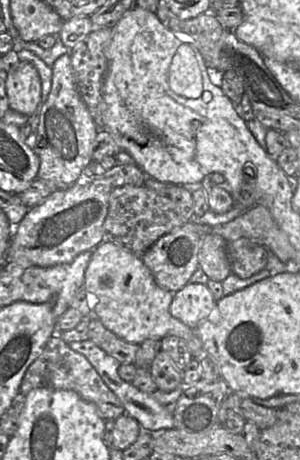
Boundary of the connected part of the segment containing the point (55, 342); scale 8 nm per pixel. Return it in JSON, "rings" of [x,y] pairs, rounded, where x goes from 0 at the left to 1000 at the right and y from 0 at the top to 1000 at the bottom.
{"rings":[[[193,728],[160,739],[137,772],[87,804],[67,854],[87,859],[107,846],[137,841],[257,852],[283,872],[317,880],[353,915],[383,915],[417,900],[397,865],[357,841],[303,789],[273,770],[240,761]]]}

